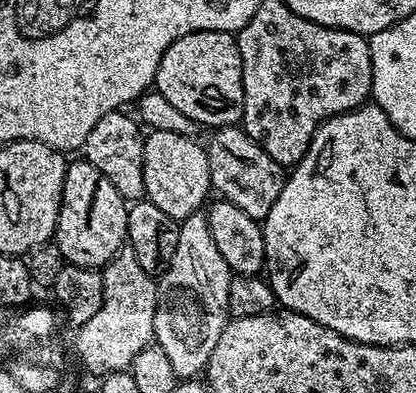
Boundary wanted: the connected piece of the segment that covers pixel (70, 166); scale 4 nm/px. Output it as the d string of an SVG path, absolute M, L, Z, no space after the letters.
M82 157L76 159L76 163L71 161L67 164L53 243L59 247L70 266L102 269L127 243L128 204L121 193L113 189L105 173L93 169L93 165L89 165Z

